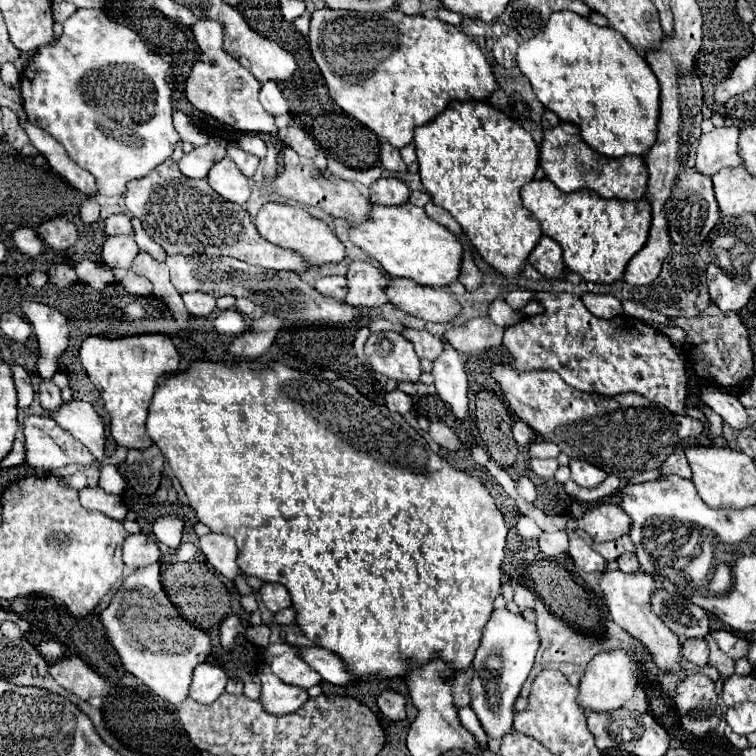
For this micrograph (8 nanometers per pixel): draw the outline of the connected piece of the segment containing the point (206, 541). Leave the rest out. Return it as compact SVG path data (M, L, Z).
M211 532L199 540L199 546L201 546L203 554L209 558L207 562L213 568L217 568L225 578L235 580L239 576L239 572L241 572L241 568L237 564L239 550L231 536Z

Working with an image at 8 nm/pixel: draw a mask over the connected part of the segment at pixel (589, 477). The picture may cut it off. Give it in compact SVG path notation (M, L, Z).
M571 458L569 462L569 468L571 468L571 478L583 486L583 488L595 488L599 486L603 480L605 480L605 472L599 470L597 466L591 466L589 462L585 460L577 460L577 458Z

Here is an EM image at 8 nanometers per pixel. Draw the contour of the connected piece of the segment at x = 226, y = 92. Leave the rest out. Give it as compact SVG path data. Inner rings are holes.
M199 18L191 26L195 40L203 52L201 62L197 62L187 78L185 84L185 96L187 100L201 112L217 118L219 122L251 134L271 134L277 136L279 128L275 124L275 118L263 110L259 102L259 90L261 84L251 76L247 68L243 68L237 60L231 60L225 56L221 44L223 44L223 26L217 20L211 18Z

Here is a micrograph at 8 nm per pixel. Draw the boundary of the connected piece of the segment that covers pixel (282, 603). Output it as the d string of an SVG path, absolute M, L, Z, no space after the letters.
M263 584L261 586L261 600L271 612L279 612L291 606L291 596L283 584Z

